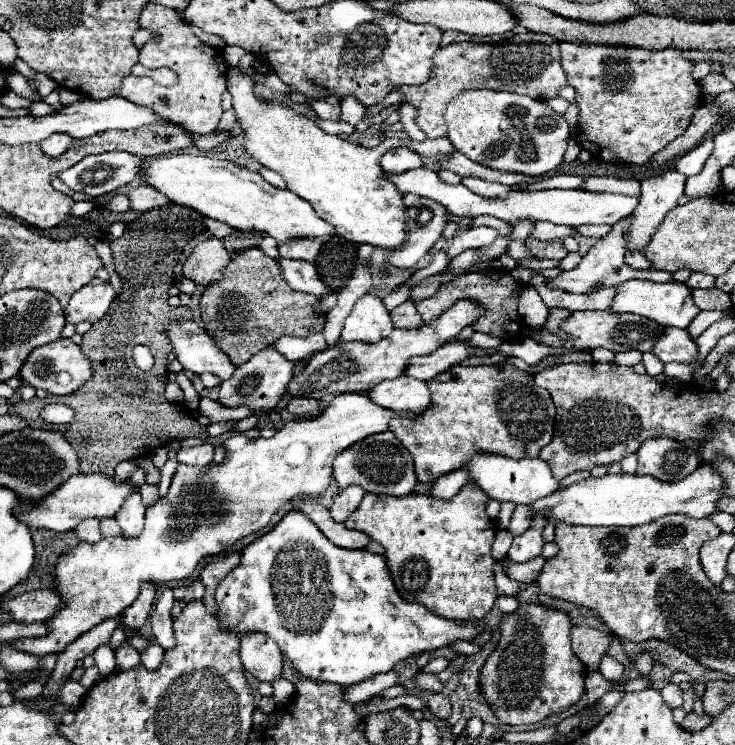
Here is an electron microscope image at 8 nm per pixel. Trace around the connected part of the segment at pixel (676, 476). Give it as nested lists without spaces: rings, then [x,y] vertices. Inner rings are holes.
[[[669,438],[645,440],[637,450],[637,458],[637,474],[649,474],[663,482],[683,480],[699,466],[699,458],[693,450]]]

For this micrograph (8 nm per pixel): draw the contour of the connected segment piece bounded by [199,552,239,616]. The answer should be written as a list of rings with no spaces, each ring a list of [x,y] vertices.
[[[233,552],[233,554],[229,554],[229,556],[223,556],[223,558],[215,560],[215,562],[209,562],[209,564],[201,570],[201,574],[199,574],[199,580],[201,580],[203,586],[205,586],[203,604],[205,604],[207,612],[213,614],[213,616],[215,616],[215,612],[217,612],[217,602],[215,602],[213,594],[215,594],[219,582],[233,570],[233,566],[237,566],[237,562],[239,562],[239,552]]]

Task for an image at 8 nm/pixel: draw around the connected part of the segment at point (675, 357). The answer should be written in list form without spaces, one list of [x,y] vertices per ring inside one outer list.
[[[663,328],[659,342],[653,344],[651,352],[661,362],[693,362],[697,358],[697,346],[689,340],[685,330]]]

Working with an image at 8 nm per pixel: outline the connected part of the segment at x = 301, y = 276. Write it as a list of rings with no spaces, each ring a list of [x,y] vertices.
[[[279,258],[279,264],[283,268],[283,276],[289,282],[289,286],[293,290],[299,292],[307,292],[307,294],[315,294],[317,298],[323,298],[327,294],[331,294],[331,290],[321,282],[317,268],[313,262],[299,262],[299,260],[285,260]]]

